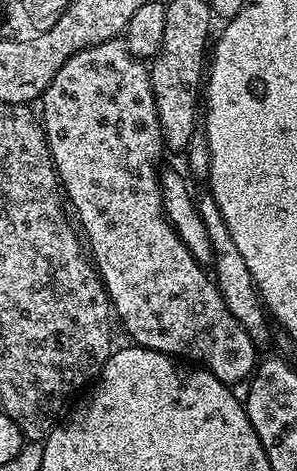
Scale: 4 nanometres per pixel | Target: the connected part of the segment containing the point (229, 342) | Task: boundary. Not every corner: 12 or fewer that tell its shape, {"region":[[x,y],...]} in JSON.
{"region":[[147,63],[52,76],[40,121],[129,341],[246,382],[259,351],[162,210]]}

